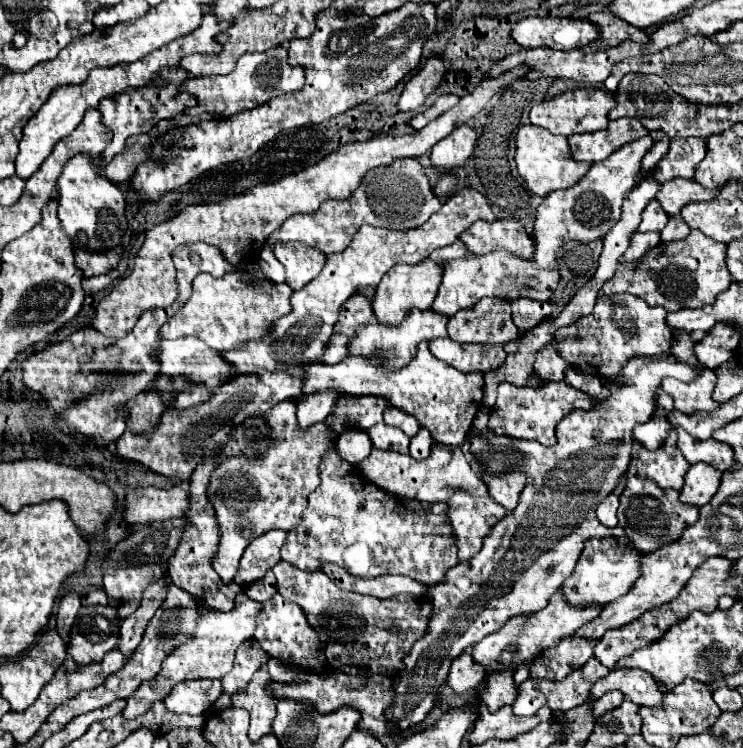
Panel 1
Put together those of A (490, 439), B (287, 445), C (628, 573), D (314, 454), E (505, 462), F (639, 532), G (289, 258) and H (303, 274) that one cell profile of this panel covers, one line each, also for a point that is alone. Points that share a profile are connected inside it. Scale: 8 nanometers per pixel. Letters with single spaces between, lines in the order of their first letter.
A E
B D
C
F
G H

